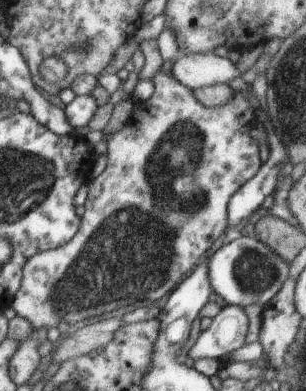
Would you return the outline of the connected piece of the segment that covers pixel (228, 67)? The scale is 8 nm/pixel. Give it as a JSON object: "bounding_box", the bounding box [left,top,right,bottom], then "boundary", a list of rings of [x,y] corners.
{"bounding_box":[171,52,242,91],"boundary":[[[213,52],[178,56],[171,73],[179,83],[194,91],[242,76],[242,72],[229,58],[217,57]]]}

